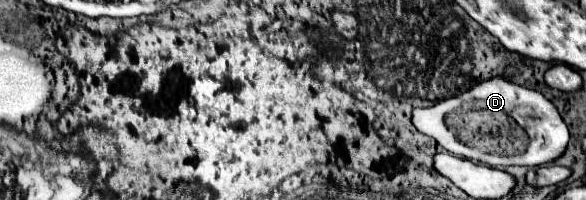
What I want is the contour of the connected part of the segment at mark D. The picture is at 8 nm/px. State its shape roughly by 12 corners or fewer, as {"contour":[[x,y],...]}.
{"contour":[[491,78],[413,126],[491,168],[557,160],[569,130],[535,90]]}

